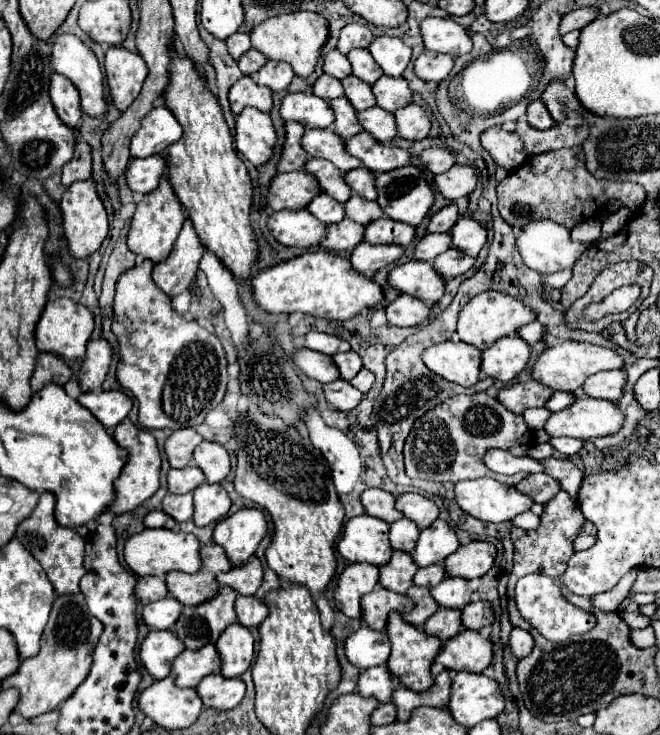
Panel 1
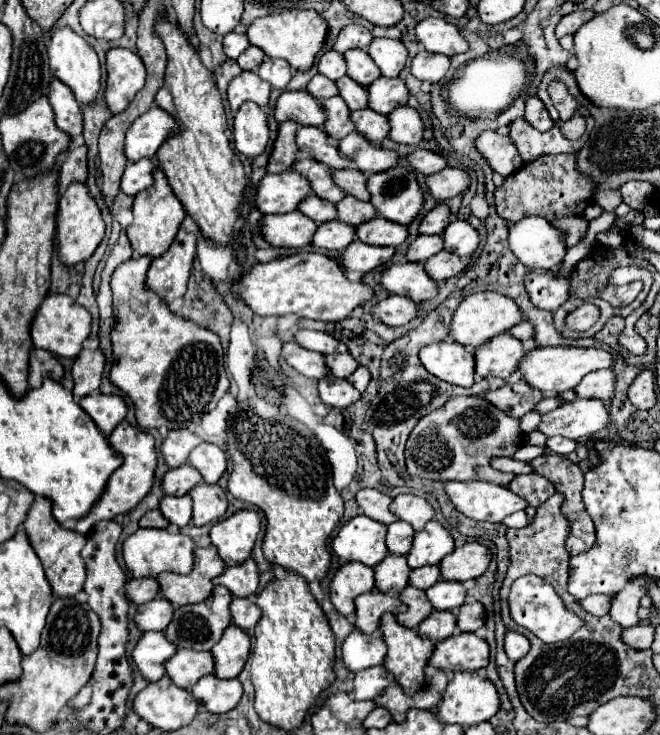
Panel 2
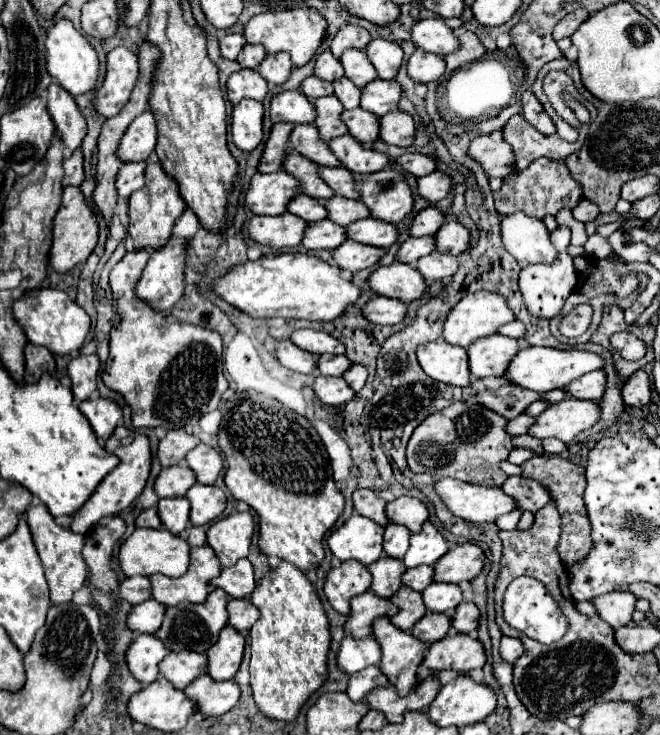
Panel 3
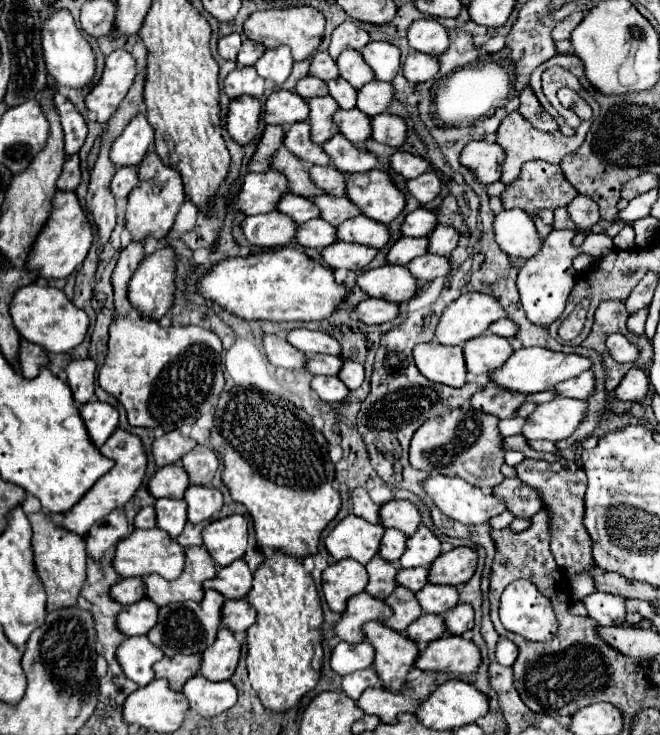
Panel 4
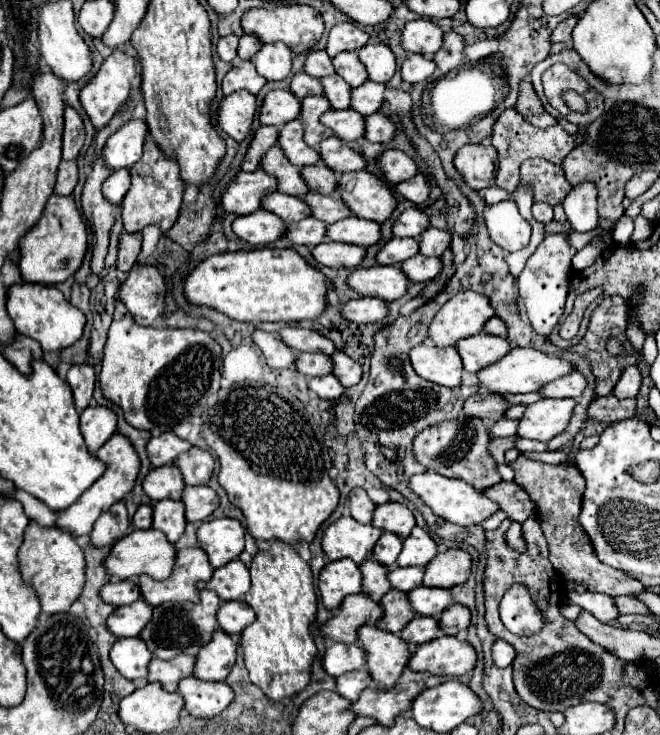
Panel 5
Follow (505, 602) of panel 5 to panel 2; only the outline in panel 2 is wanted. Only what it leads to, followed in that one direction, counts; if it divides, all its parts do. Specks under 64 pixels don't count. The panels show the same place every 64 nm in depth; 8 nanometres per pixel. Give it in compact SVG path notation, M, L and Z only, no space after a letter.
M520 576L510 588L508 606L510 606L512 620L518 626L522 626L522 628L530 630L532 634L536 634L544 644L554 644L558 640L566 640L568 636L572 636L572 632L576 632L584 624L576 614L572 614L562 604L562 600L554 592L554 588L546 580L542 580L540 576Z

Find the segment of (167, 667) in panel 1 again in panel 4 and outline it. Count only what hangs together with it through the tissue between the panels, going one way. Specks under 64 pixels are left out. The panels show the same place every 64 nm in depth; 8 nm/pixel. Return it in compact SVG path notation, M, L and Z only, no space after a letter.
M146 636L126 638L116 650L116 660L120 668L138 686L146 686L154 678L152 664L162 658L164 654L160 652L160 648L154 646Z

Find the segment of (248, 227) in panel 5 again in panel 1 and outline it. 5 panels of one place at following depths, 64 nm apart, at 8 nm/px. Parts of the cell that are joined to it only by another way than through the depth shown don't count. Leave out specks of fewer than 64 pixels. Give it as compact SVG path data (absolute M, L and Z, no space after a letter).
M308 210L274 212L266 226L280 244L294 248L318 248L326 234L326 224L308 214Z

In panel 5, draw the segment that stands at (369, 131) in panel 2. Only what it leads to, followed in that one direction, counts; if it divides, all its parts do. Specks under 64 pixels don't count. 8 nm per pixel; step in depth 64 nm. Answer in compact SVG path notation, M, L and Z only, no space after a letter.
M328 110L324 112L324 118L320 118L320 122L330 128L334 132L334 136L338 136L340 140L358 140L364 136L364 118L352 110Z

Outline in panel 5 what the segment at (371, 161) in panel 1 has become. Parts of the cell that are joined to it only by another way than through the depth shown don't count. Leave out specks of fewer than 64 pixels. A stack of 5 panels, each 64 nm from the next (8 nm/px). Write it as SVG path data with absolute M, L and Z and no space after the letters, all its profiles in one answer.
M336 136L322 140L318 144L318 152L320 152L320 158L324 160L324 164L336 174L364 170L364 166L366 166L364 158L358 152L354 152L352 148L344 146L344 142L340 142Z

